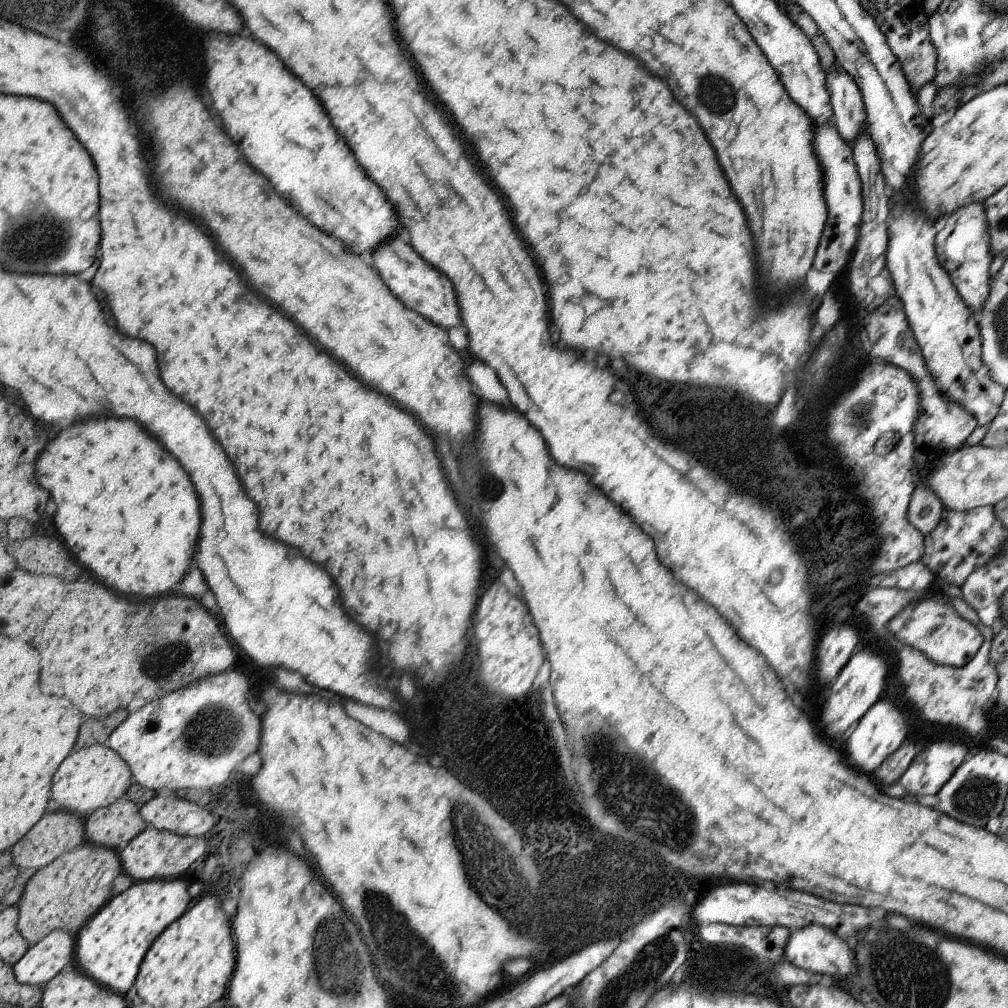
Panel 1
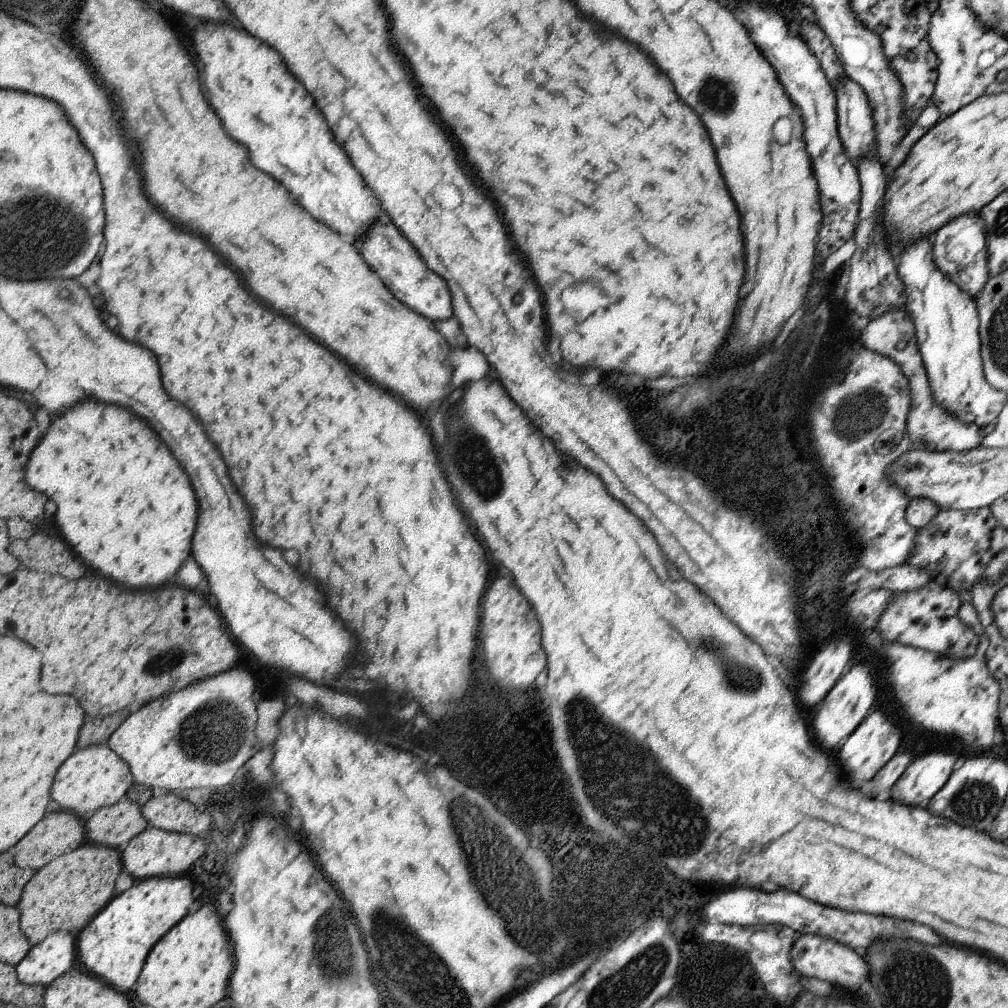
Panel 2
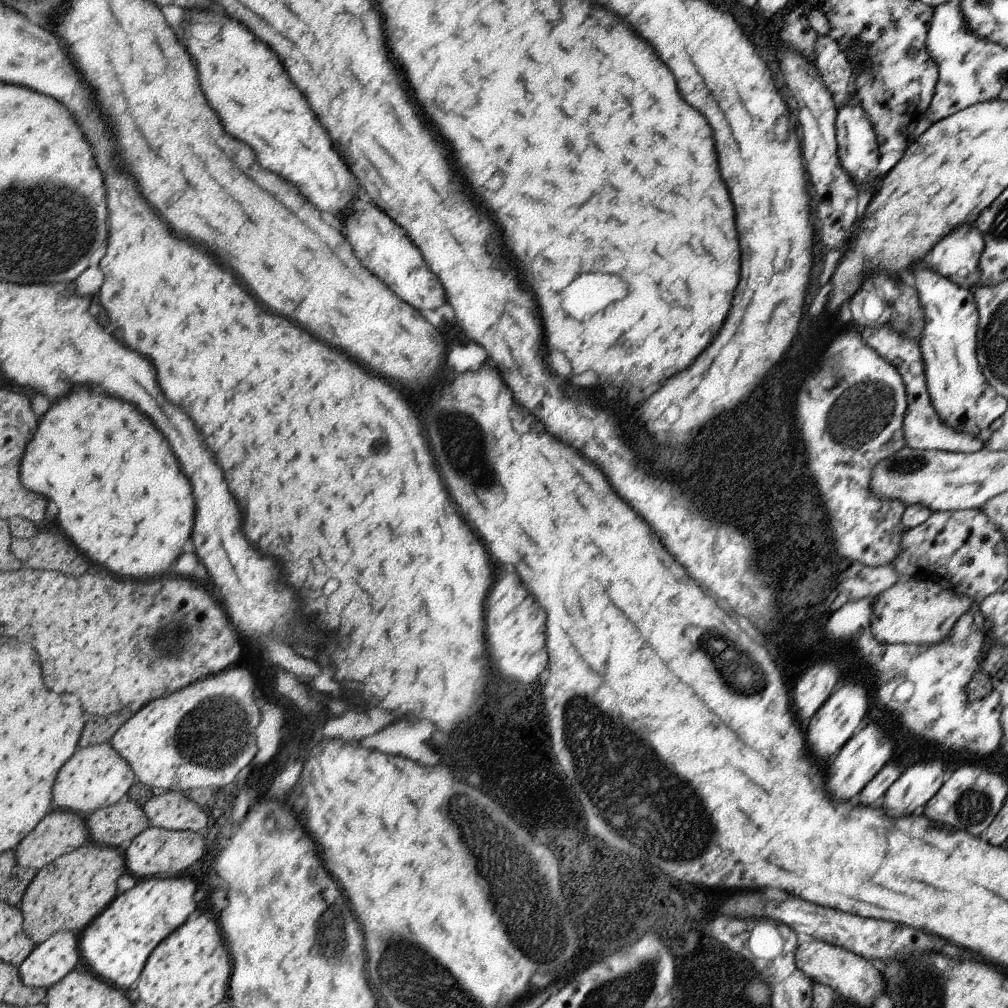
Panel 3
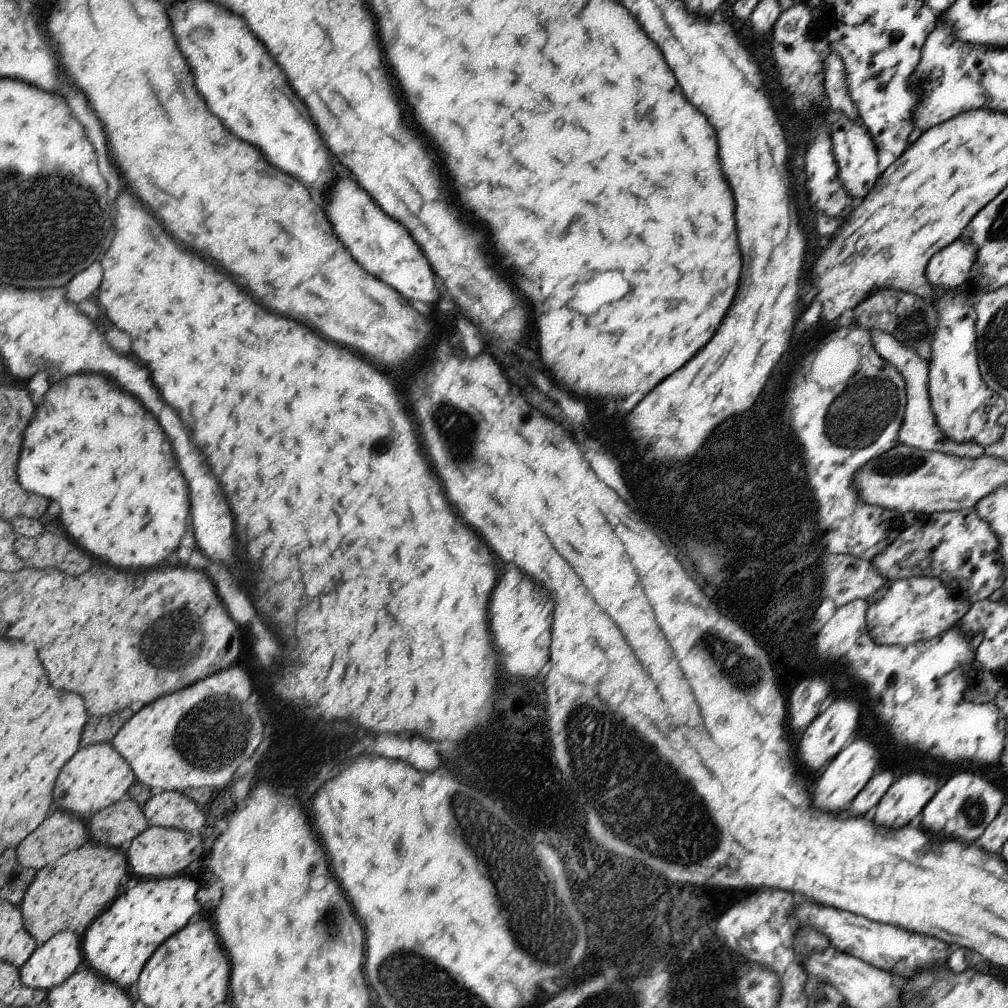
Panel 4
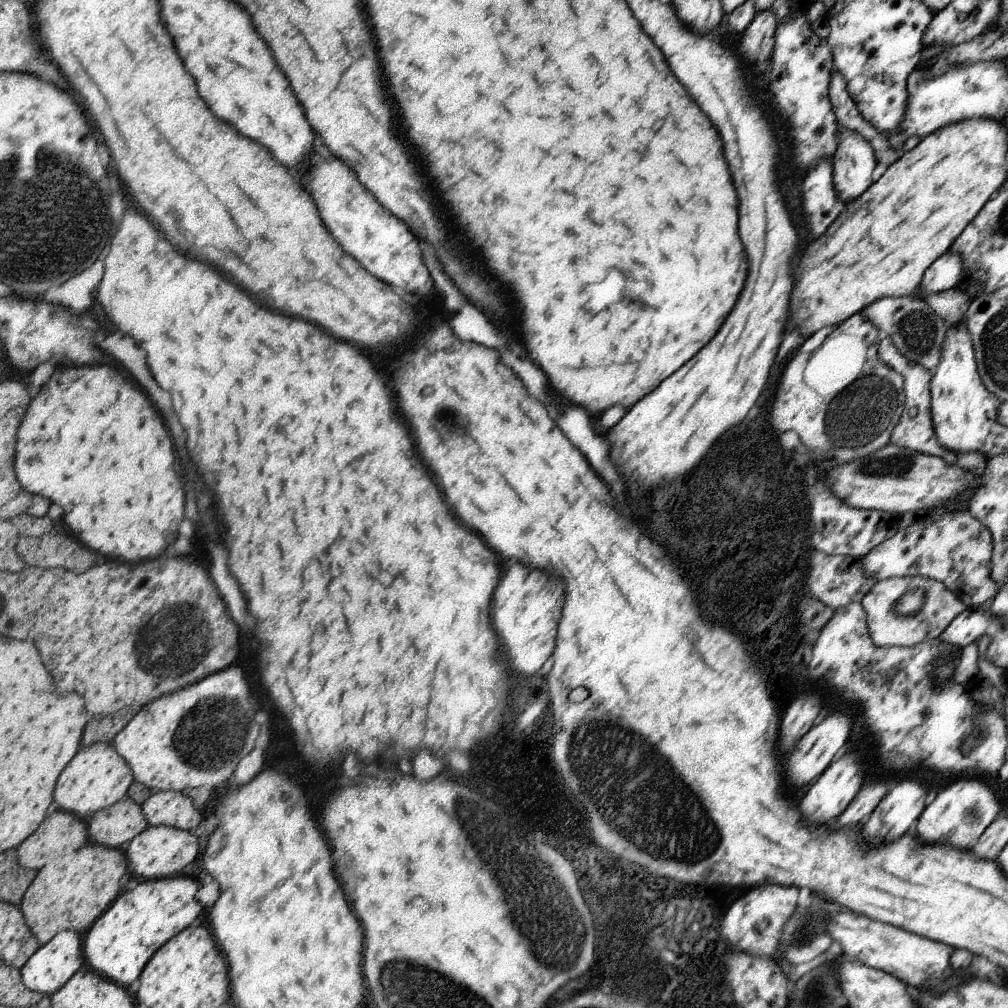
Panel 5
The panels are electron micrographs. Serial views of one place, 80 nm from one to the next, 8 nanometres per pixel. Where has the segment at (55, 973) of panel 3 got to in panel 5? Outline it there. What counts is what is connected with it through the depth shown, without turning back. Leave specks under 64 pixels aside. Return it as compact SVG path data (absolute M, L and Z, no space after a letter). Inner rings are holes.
M66 930L61 931L49 943L40 946L20 969L20 973L22 974L22 983L29 990L50 996L65 987L68 980L71 980L78 970L82 970L82 944L80 944L80 938L75 931Z

